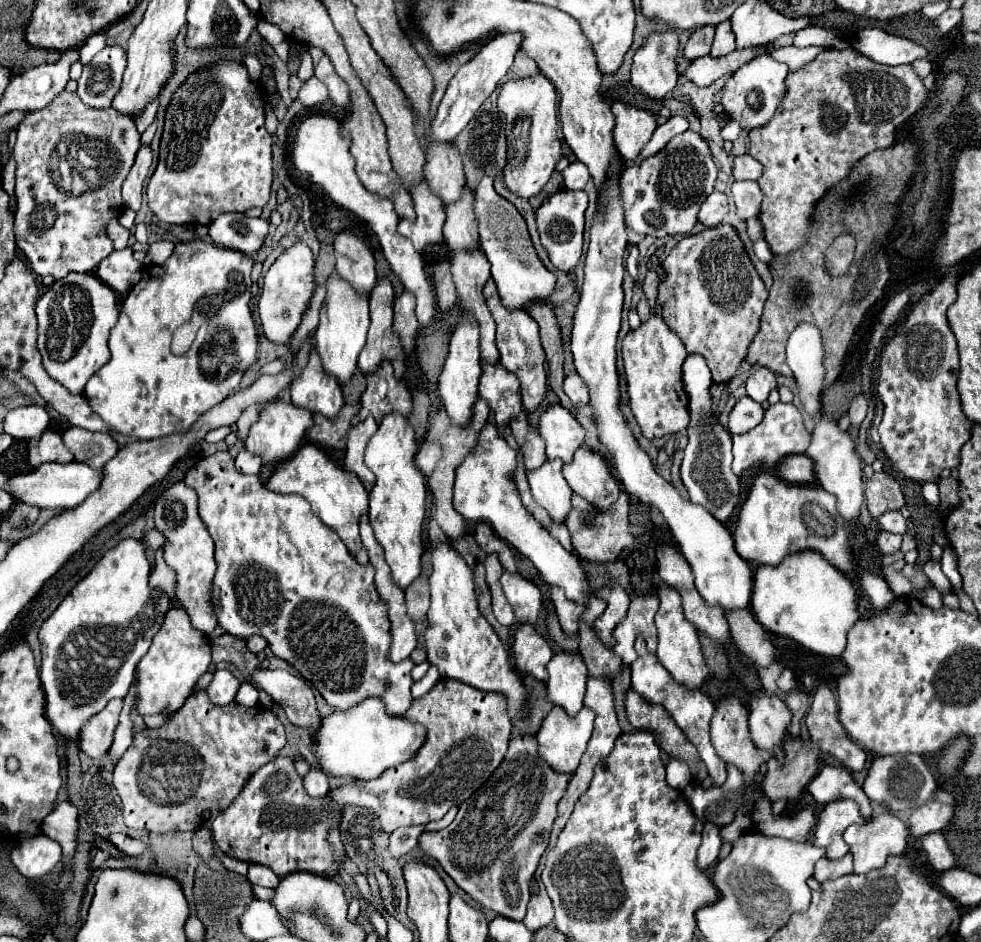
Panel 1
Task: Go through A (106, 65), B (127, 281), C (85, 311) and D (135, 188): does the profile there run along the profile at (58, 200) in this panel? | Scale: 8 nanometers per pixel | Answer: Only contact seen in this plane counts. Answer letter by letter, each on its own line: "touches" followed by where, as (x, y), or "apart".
A: touches (87, 104)
B: touches (104, 258)
C: touches (73, 272)
D: touches (126, 177)

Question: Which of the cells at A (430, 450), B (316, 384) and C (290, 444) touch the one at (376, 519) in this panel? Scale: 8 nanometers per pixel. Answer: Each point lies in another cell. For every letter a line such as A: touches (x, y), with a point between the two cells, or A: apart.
A: touches (416, 464)
B: apart
C: apart

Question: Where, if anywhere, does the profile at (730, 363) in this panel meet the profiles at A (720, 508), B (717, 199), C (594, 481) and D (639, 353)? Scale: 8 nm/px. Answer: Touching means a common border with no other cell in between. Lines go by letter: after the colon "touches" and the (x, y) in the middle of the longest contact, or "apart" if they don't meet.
A: touches (706, 363)
B: touches (714, 226)
C: apart
D: touches (673, 332)

